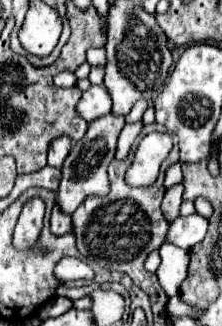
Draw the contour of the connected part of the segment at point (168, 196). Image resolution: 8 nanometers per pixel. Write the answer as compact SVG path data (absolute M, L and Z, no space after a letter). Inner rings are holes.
M179 183L166 190L161 204L165 219L172 222L179 216L180 205L183 201L183 183Z

